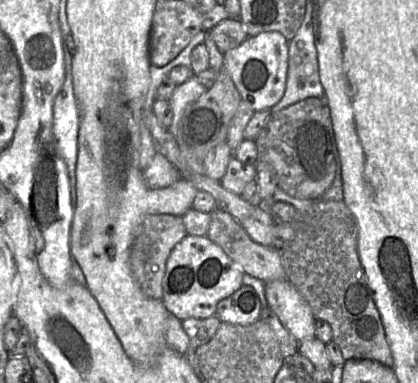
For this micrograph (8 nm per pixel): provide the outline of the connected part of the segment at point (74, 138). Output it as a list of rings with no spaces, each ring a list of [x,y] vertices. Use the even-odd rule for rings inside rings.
[[[65,43],[63,44],[63,55],[65,80],[53,104],[53,134],[67,166],[71,204],[75,209],[77,203],[76,165],[80,110],[73,89],[72,54]]]

